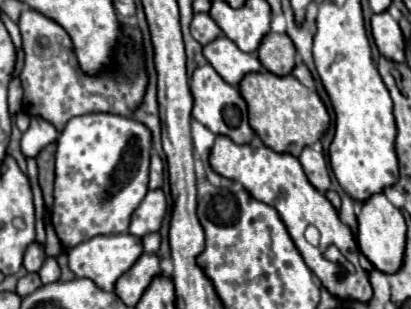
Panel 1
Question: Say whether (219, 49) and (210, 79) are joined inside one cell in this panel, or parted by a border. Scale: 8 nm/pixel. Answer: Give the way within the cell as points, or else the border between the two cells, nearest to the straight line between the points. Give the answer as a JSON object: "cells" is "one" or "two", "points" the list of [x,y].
{"cells":"two","points":[[206,62],[210,63],[212,68],[228,84],[239,87]]}

